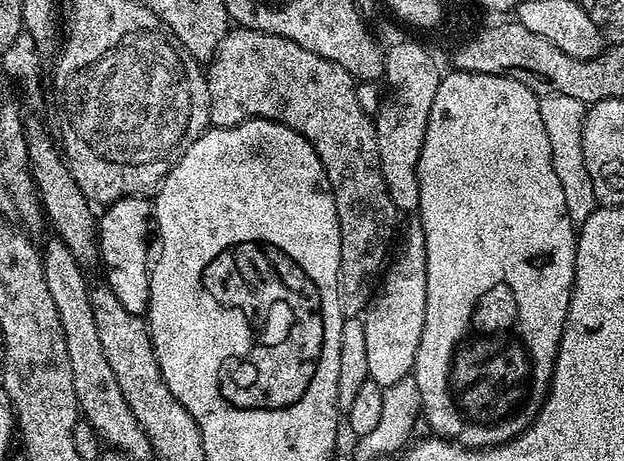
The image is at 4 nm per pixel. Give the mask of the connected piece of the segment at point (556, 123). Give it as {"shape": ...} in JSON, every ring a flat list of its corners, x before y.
{"shape":[[545,96,541,100,543,126,547,130,547,142,551,142,551,162,555,166,555,174,559,174,559,186,563,186,563,198,567,201,567,214,575,226,587,222,591,214,599,207,592,189,592,180,587,172,583,158,583,126,586,105,575,98,566,96]]}

